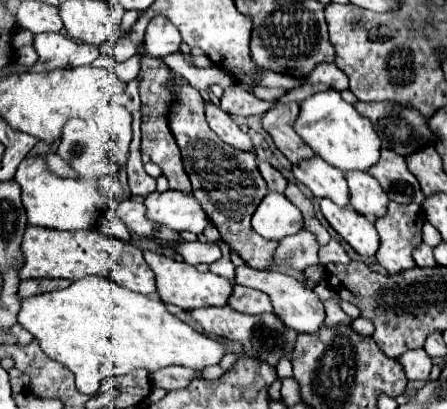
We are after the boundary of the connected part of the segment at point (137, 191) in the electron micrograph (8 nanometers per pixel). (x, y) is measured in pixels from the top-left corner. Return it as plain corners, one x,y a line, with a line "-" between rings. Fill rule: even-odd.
136,129
132,131
132,143
130,143
126,171
128,171
128,185
130,185
132,195
146,197
148,193
156,191
156,179
144,171
144,165
140,161
140,131
136,131

